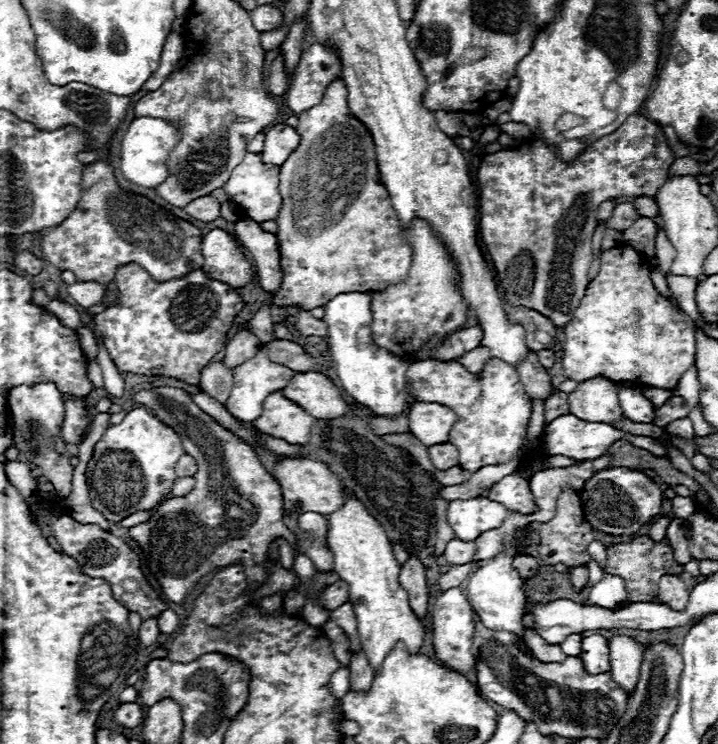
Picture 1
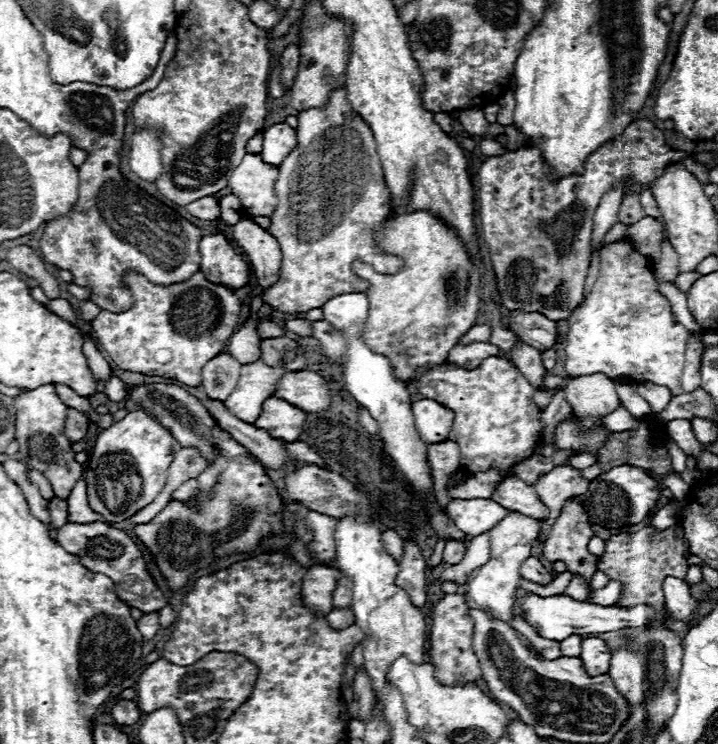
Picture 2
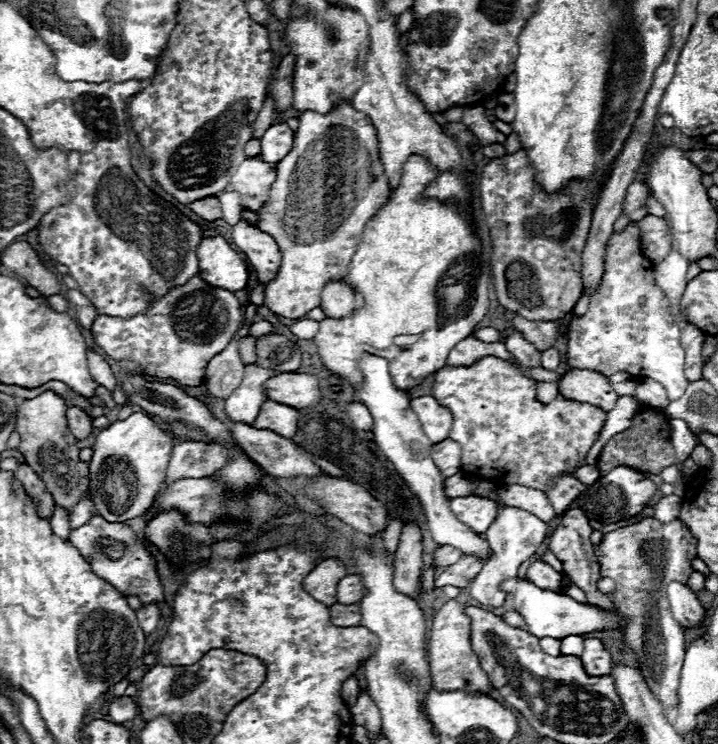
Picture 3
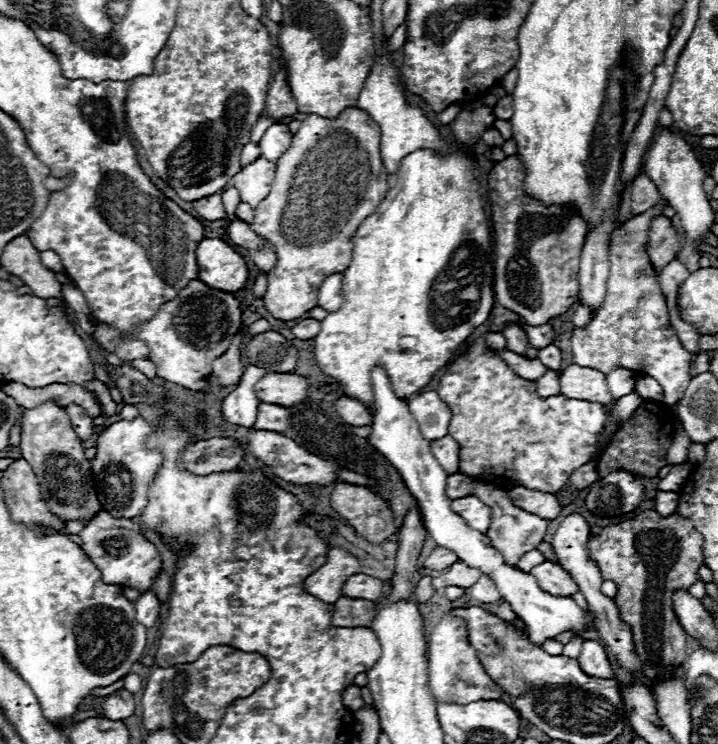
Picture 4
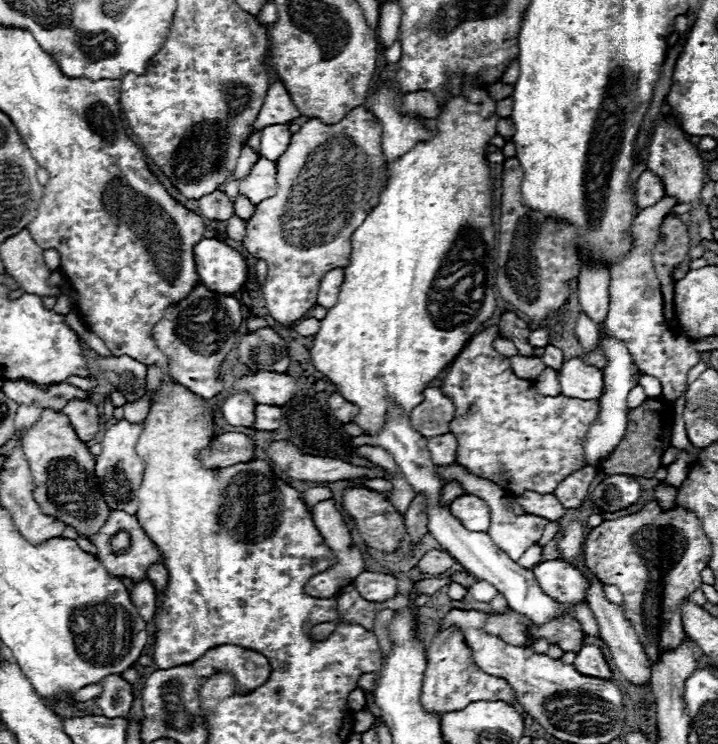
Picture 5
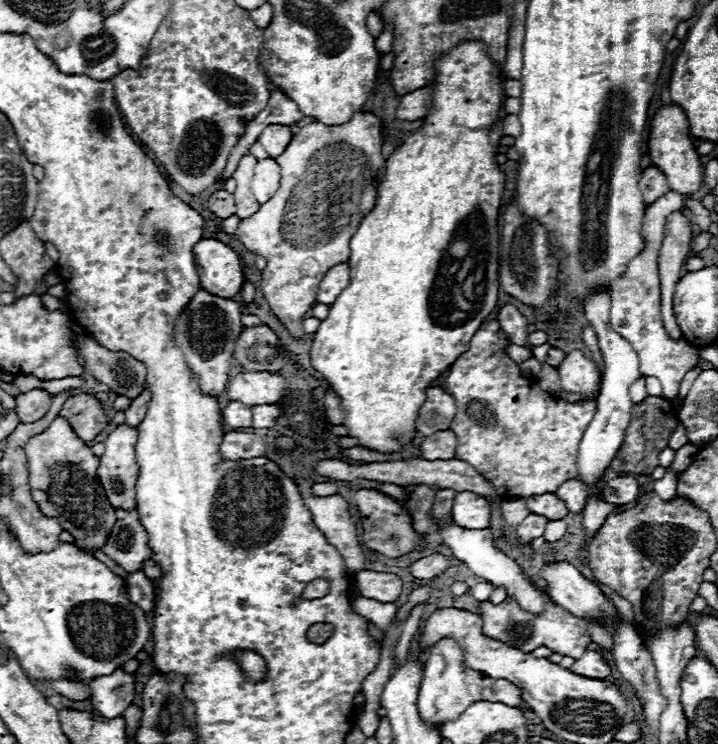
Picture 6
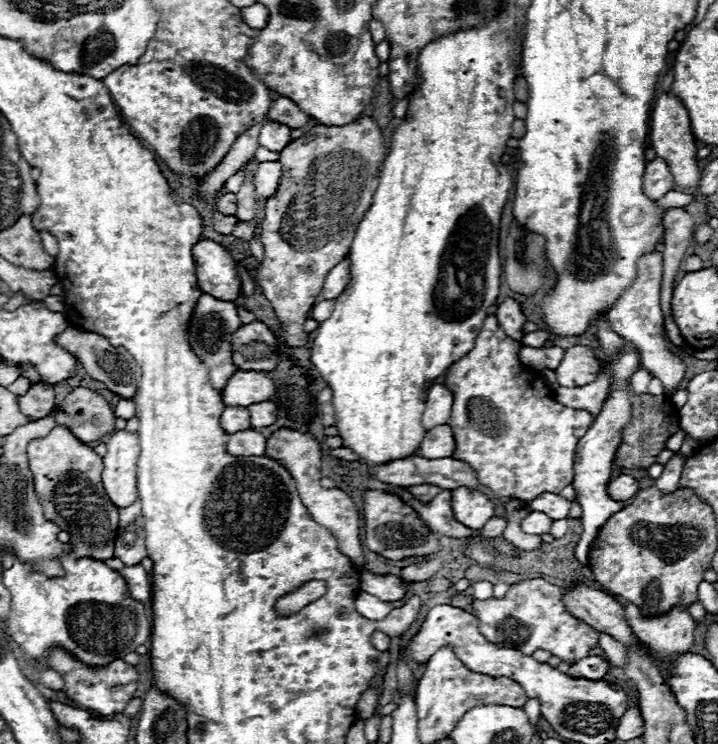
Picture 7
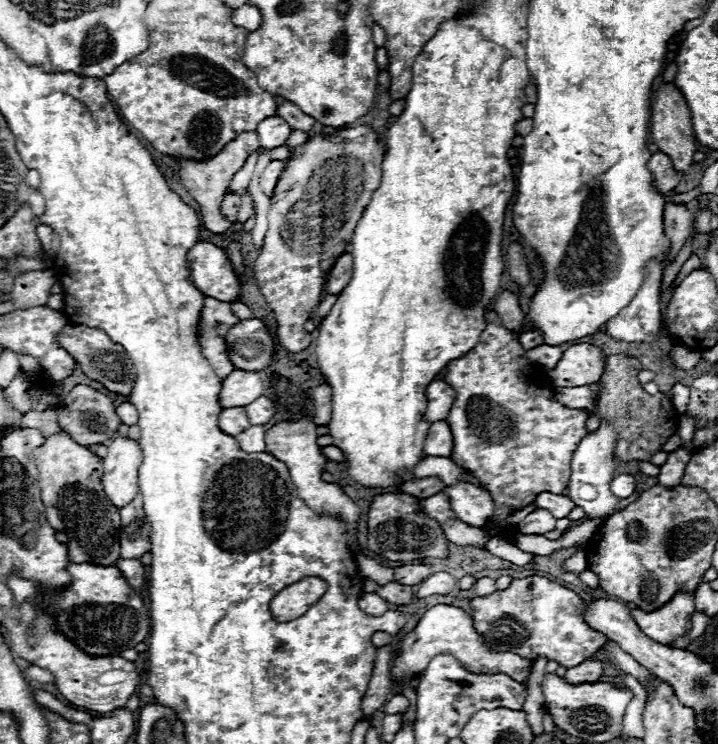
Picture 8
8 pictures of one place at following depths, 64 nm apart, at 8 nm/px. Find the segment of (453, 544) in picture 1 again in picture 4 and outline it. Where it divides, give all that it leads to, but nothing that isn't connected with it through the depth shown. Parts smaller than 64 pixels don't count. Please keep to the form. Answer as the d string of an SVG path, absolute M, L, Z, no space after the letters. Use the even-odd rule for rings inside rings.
M436 548L422 562L422 568L428 568L428 570L444 570L444 568L450 568L454 562L458 562L456 554L452 554L450 550L444 550L444 548Z

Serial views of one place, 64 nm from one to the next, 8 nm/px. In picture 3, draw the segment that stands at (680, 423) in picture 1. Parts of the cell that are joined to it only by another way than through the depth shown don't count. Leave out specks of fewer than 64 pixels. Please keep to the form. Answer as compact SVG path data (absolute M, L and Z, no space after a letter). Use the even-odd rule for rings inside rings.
M678 418L672 420L672 444L676 452L676 462L684 462L692 454L694 446L698 444L698 440L692 436L684 420Z

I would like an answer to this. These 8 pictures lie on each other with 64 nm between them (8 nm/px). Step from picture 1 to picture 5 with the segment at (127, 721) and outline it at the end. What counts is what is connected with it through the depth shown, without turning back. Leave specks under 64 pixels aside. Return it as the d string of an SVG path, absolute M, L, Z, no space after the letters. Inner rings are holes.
M112 674L100 682L102 692L96 702L106 718L124 718L134 702L134 688L120 674Z

